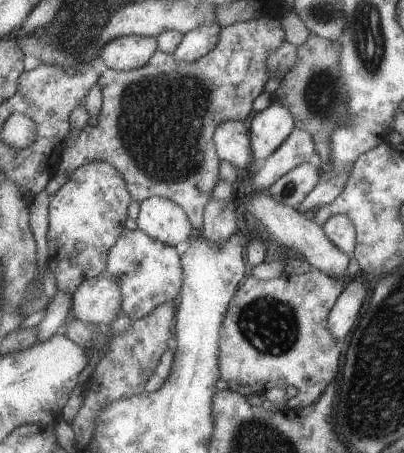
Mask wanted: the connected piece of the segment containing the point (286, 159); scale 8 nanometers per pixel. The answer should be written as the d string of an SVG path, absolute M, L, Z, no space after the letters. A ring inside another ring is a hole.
M294 128L270 156L258 163L258 170L247 180L245 194L254 194L258 190L268 191L280 176L308 162L314 151L312 138L305 131Z

